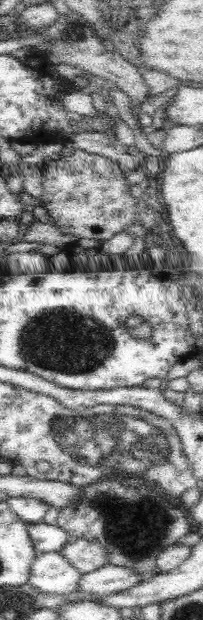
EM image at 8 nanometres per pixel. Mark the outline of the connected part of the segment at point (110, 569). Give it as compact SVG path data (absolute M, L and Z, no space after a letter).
M107 564L80 577L78 590L104 597L130 589L144 578L140 573L135 573L127 568Z

